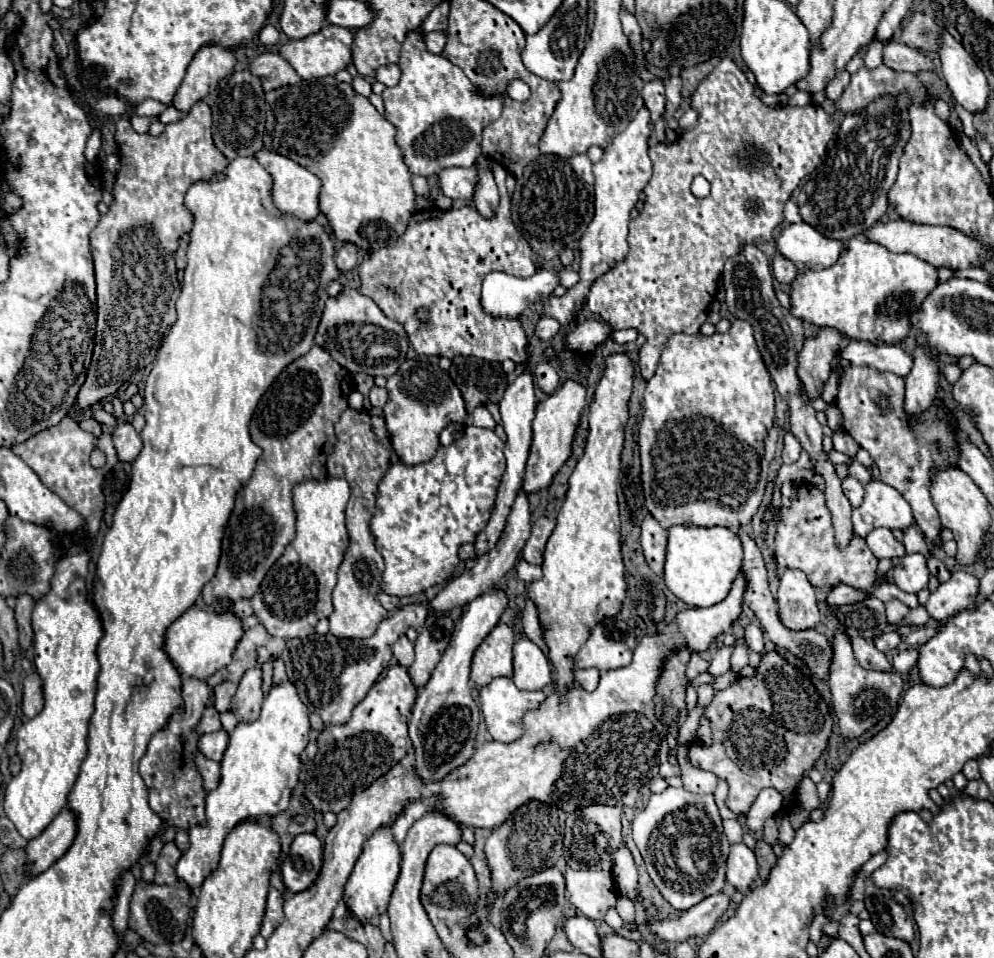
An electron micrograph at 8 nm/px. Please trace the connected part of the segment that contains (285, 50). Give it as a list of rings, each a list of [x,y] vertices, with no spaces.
[[[328,25],[322,31],[308,35],[300,41],[288,41],[280,45],[280,53],[284,59],[296,69],[302,79],[320,79],[326,75],[336,75],[338,71],[346,69],[352,61],[352,31],[338,25]]]

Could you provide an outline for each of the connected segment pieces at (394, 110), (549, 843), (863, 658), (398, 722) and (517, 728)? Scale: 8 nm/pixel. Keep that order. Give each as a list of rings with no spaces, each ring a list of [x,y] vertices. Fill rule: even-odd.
[[[410,31],[402,43],[402,55],[400,55],[400,69],[402,77],[398,85],[388,87],[382,93],[384,107],[386,107],[386,119],[390,123],[396,123],[396,143],[404,151],[404,161],[408,163],[410,171],[414,175],[432,177],[438,175],[446,167],[470,167],[480,157],[480,141],[482,131],[486,125],[496,121],[502,113],[502,101],[504,95],[484,95],[466,75],[460,67],[452,65],[446,57],[434,55],[428,51],[424,33]]]
[[[530,801],[520,807],[504,825],[494,829],[494,835],[486,841],[486,859],[492,869],[492,897],[506,891],[506,887],[514,887],[518,879],[556,865],[556,861],[562,857],[564,821],[566,813],[562,809]]]
[[[862,637],[854,639],[854,657],[860,663],[860,667],[864,667],[864,669],[892,671],[892,663],[888,661],[888,657],[882,651],[878,651],[872,643],[862,639]]]
[[[396,663],[392,667],[388,667],[386,677],[382,677],[380,681],[376,681],[372,685],[372,689],[368,691],[368,695],[358,703],[358,707],[352,711],[352,719],[344,725],[338,727],[326,727],[320,737],[318,737],[318,755],[312,759],[308,773],[306,773],[306,799],[314,805],[314,809],[326,813],[326,811],[342,811],[350,805],[350,799],[354,793],[364,791],[366,787],[370,787],[370,783],[374,779],[378,779],[380,775],[384,775],[390,767],[394,767],[394,763],[398,763],[404,755],[406,755],[406,747],[410,743],[408,737],[408,719],[410,719],[410,709],[412,703],[416,699],[416,687],[410,679],[408,667]]]
[[[508,677],[494,679],[492,683],[480,689],[480,707],[482,707],[482,715],[484,715],[490,735],[502,743],[512,743],[520,739],[524,733],[524,725],[522,725],[524,713],[538,709],[544,699],[546,699],[544,691],[520,691]]]

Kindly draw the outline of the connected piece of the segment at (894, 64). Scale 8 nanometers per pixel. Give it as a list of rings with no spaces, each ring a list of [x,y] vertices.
[[[886,43],[882,53],[882,63],[894,71],[930,71],[934,69],[928,55],[922,55],[922,51],[914,51],[912,47],[906,47],[902,43]]]

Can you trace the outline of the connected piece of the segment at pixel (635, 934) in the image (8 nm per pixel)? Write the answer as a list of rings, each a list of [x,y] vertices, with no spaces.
[[[608,909],[608,913],[604,915],[604,921],[616,931],[616,933],[620,933],[622,937],[626,937],[626,939],[634,939],[634,941],[640,941],[640,931],[630,931],[630,929],[626,929],[624,927],[624,921],[622,921],[622,917],[616,913],[616,909]]]

